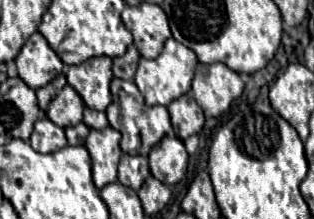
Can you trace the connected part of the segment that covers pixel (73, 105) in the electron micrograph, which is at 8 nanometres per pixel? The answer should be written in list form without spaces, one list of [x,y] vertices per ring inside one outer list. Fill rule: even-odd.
[[[65,85],[57,93],[57,97],[51,101],[47,117],[59,127],[69,127],[69,125],[81,123],[83,109],[85,109],[85,105],[83,105],[83,99],[79,97],[79,93],[71,85]]]

